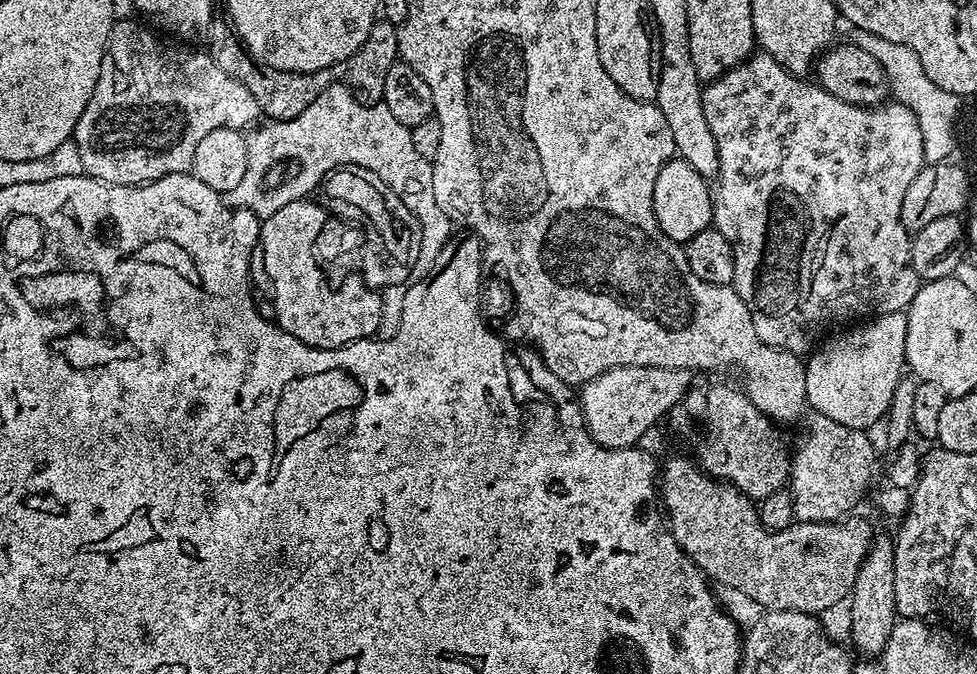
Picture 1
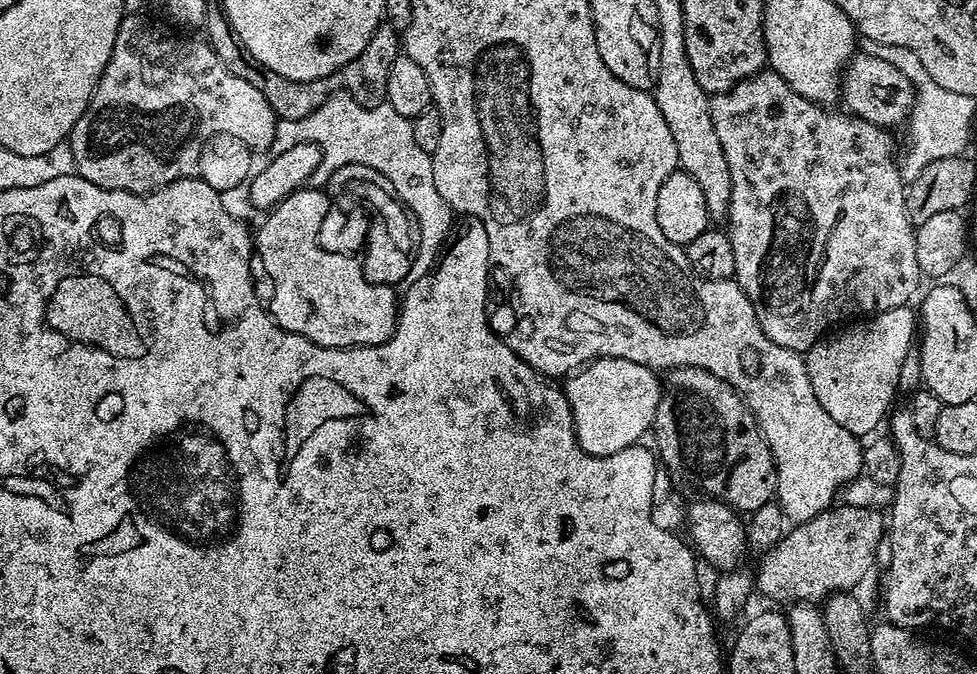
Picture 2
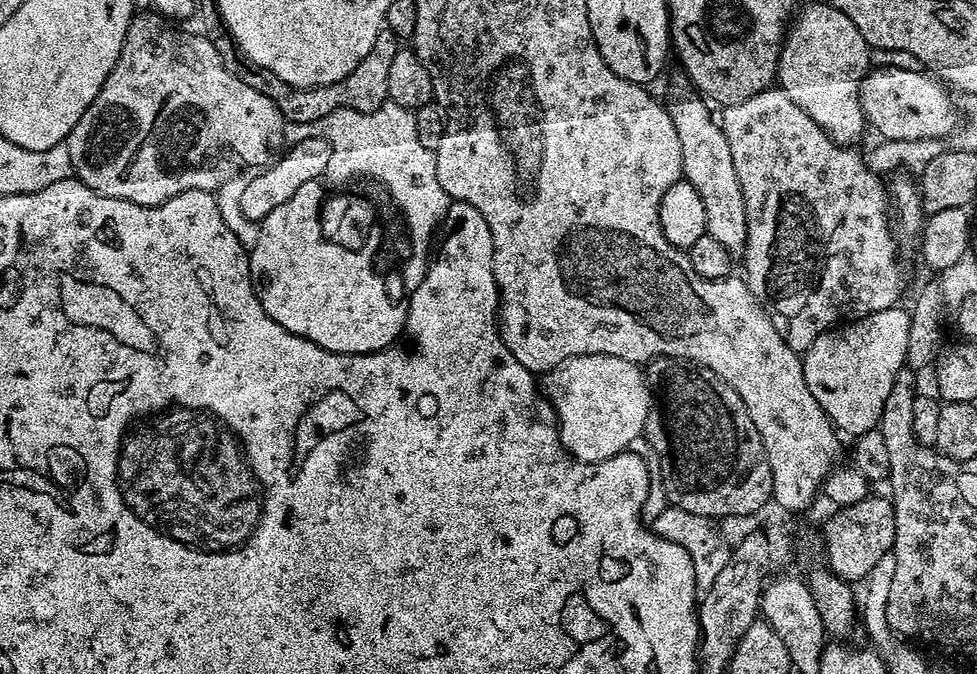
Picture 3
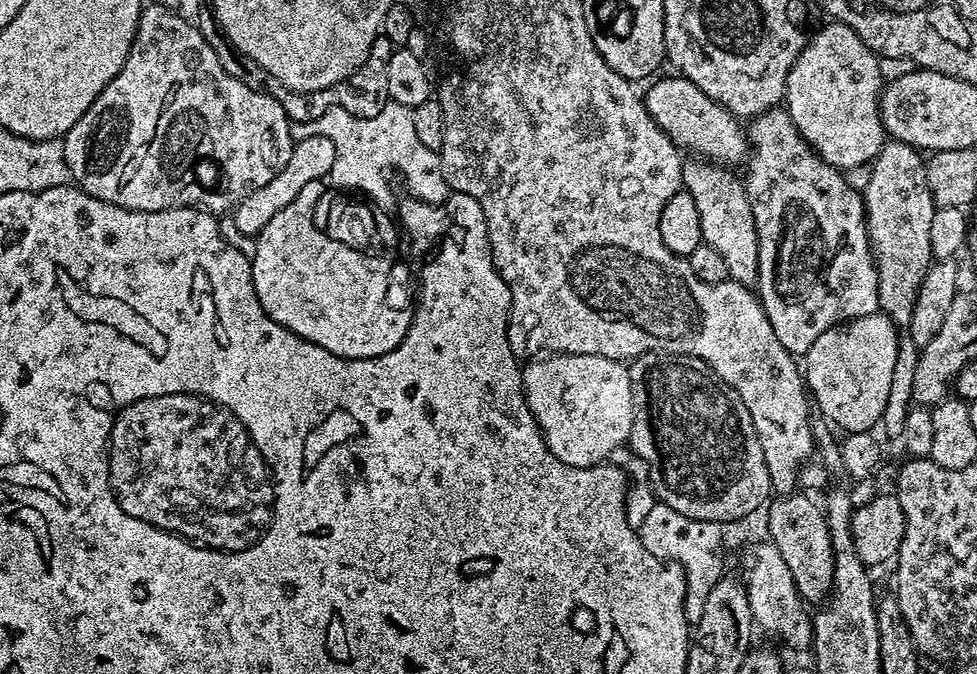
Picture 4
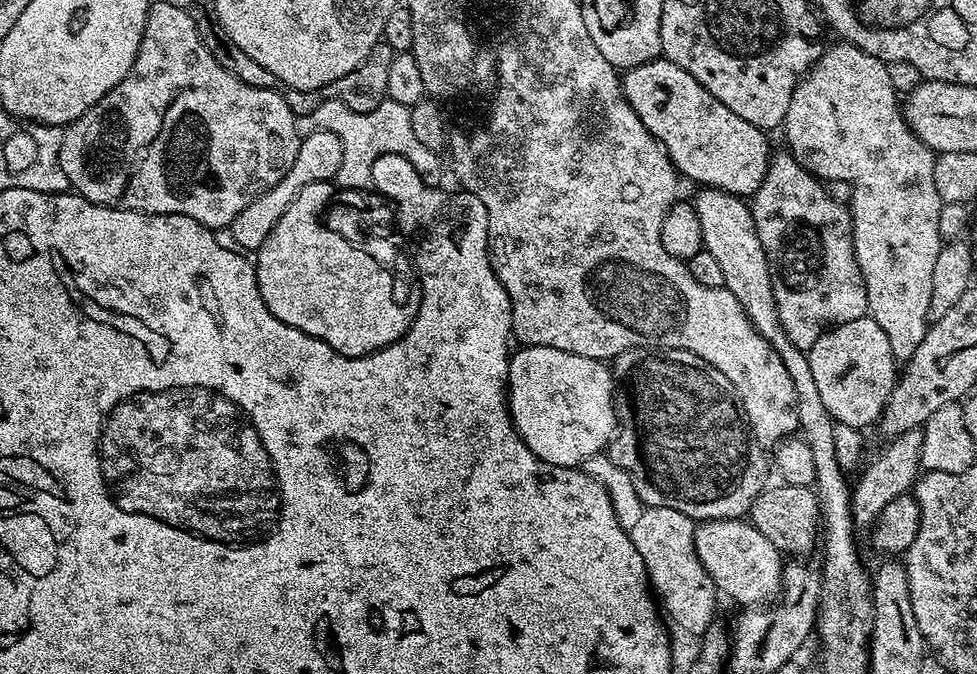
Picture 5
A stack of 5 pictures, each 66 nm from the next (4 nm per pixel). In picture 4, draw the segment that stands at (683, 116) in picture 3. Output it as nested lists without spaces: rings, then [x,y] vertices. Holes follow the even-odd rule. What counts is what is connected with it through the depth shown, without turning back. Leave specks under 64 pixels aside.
[[[703,158],[688,159],[682,164],[682,188],[698,205],[704,243],[714,246],[725,260],[728,279],[755,285],[758,278],[758,230],[754,226],[754,210],[750,210],[750,198],[743,179],[739,175],[736,177],[732,173],[735,171],[725,165],[713,164]]]

